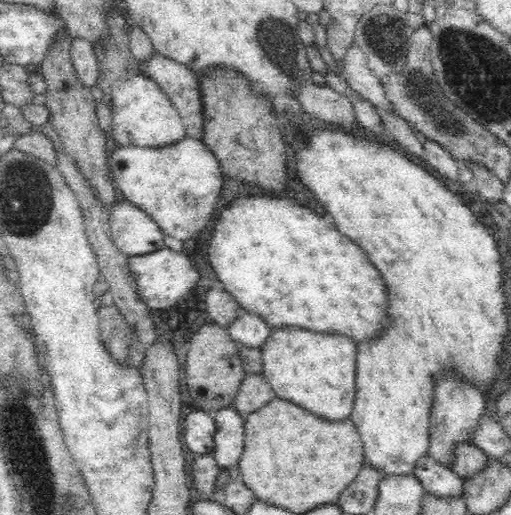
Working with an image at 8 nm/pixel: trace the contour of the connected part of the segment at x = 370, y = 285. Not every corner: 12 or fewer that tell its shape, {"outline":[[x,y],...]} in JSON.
{"outline":[[241,194],[207,260],[269,326],[371,340],[381,274],[327,216]]}

